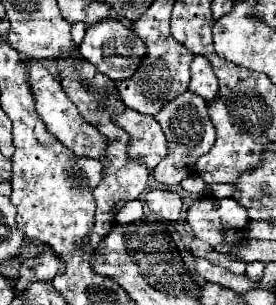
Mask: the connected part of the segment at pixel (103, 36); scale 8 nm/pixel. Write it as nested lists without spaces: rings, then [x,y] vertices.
[[[104,19],[86,29],[86,37],[80,45],[82,57],[88,59],[100,73],[108,75],[114,81],[124,81],[134,75],[140,65],[140,57],[146,55],[146,45],[132,33],[132,29],[124,27],[120,21]]]

